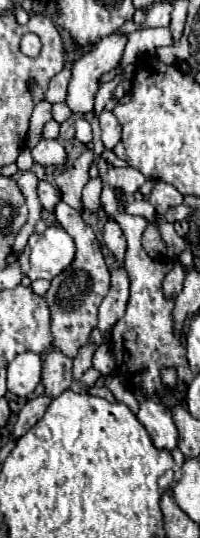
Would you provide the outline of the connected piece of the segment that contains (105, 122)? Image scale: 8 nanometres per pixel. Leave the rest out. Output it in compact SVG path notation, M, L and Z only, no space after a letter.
M104 109L100 113L100 129L102 129L102 141L104 141L104 147L106 149L112 149L118 141L120 141L120 123L118 119L114 117L112 111Z

